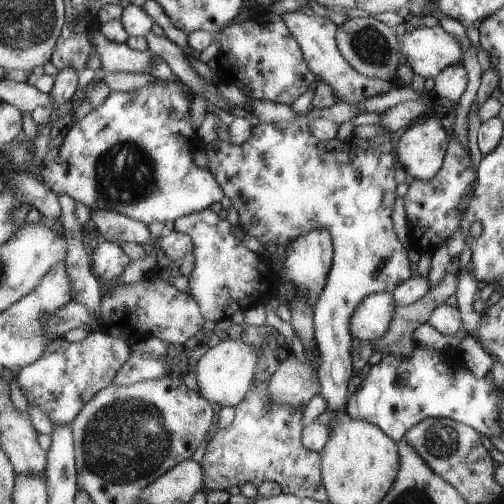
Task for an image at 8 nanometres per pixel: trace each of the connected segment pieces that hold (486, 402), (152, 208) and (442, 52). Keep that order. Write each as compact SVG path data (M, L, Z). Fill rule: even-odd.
M415 345L408 358L387 355L383 356L380 362L371 366L358 389L353 394L349 394L345 414L348 418L378 427L383 434L395 442L402 441L410 429L414 425L418 425L420 421L438 417L462 423L487 438L496 435L501 437L503 432L498 424L498 396L501 393L503 392L499 387L494 386L489 374L476 378L467 368L459 366L459 364L451 364L449 354Z
M153 78L149 86L135 92L111 92L99 108L74 121L57 148L51 147L36 178L57 196L67 194L93 212L107 210L145 225L156 221L173 222L189 212L207 209L211 202L219 203L222 188L217 186L214 175L191 162L189 152L197 142L197 134L189 122L189 96L193 98L191 92L187 94L183 90L179 80L159 78Z
M433 26L432 28L407 27L404 34L395 38L395 40L397 40L397 50L403 56L403 63L408 63L413 74L421 76L423 79L438 77L449 64L457 64L457 62L462 64L459 42L439 26Z

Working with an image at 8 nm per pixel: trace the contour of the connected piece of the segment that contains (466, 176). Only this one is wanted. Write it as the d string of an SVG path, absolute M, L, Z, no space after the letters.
M451 134L450 142L447 142L446 159L443 167L431 180L408 180L407 192L403 196L405 206L405 219L407 220L407 230L409 234L409 246L421 254L432 255L435 250L439 250L439 246L447 246L448 239L458 230L460 222L459 204L463 196L467 194L467 190L471 188L471 184L476 182L477 174L475 166L471 166L468 149L461 146L461 142Z

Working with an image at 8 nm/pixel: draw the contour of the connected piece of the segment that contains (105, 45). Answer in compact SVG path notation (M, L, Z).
M95 28L89 37L90 47L97 54L101 69L104 73L131 72L142 74L149 72L151 66L151 52L139 52L127 47L125 43L113 43L107 40Z

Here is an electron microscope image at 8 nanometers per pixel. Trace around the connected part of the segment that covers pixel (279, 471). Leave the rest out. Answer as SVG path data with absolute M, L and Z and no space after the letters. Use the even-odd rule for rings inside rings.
M267 381L251 382L246 396L234 408L235 416L231 424L225 428L217 427L214 436L205 443L205 454L198 463L202 468L202 484L207 489L224 490L246 483L257 488L264 481L272 481L284 494L326 501L320 454L306 450L300 442L300 419L304 407L273 407L266 398Z

